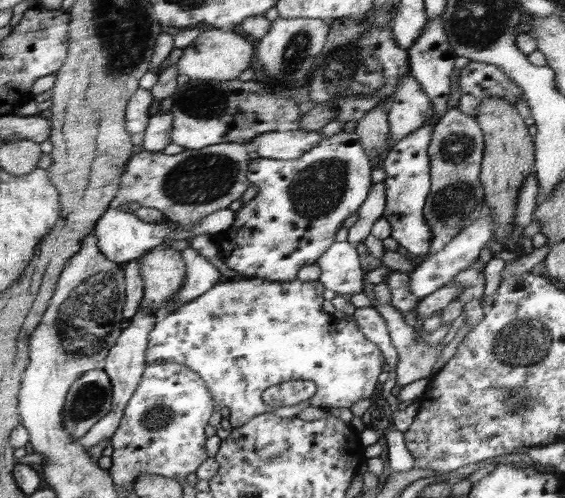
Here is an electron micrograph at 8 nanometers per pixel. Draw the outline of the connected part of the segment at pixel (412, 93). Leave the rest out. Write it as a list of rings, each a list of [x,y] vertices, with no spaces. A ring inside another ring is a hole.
[[[410,73],[398,79],[391,103],[391,109],[388,109],[388,124],[390,138],[395,142],[423,127],[435,114],[430,96]]]

